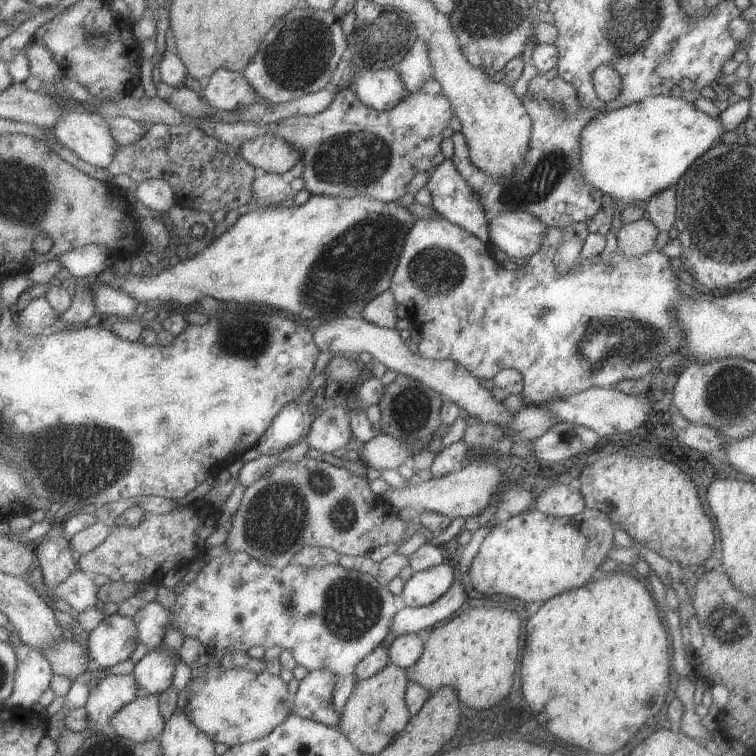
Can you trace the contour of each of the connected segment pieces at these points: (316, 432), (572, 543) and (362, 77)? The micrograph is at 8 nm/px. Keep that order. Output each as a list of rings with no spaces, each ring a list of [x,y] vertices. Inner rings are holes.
[[[326,404],[310,432],[312,448],[319,449],[325,454],[336,452],[350,444],[352,438],[355,438],[355,432],[348,411],[347,406],[342,408]]]
[[[585,508],[573,517],[555,517],[538,510],[512,516],[509,520],[492,528],[491,533],[481,544],[479,553],[473,560],[469,581],[472,594],[480,590],[480,598],[486,596],[490,602],[493,594],[506,594],[514,598],[532,602],[546,602],[552,596],[564,593],[566,590],[588,585],[594,572],[608,558],[614,543],[615,524],[600,510]]]
[[[358,68],[355,89],[366,106],[382,112],[396,108],[410,93],[405,78],[394,68]]]

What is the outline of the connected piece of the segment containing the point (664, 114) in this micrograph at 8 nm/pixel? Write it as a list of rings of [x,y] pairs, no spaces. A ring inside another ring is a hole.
[[[664,95],[646,97],[592,118],[591,124],[581,134],[581,170],[586,182],[611,196],[620,206],[629,203],[643,205],[657,192],[676,184],[694,160],[720,142],[724,132],[720,117],[712,118],[682,98]]]

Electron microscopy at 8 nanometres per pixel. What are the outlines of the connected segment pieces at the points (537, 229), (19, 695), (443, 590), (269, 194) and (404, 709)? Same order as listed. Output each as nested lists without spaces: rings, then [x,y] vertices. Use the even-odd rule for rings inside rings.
[[[512,211],[494,218],[490,223],[492,245],[510,256],[511,260],[524,262],[540,250],[548,226],[540,218],[526,211]]]
[[[18,641],[16,644],[19,656],[19,669],[17,674],[17,689],[14,694],[4,702],[4,707],[23,708],[33,711],[42,695],[52,686],[56,673],[53,662],[46,658],[42,649]]]
[[[450,564],[433,566],[428,570],[415,572],[405,584],[401,597],[402,605],[425,607],[440,600],[456,582],[456,568]]]
[[[261,173],[254,182],[255,200],[262,207],[281,205],[294,197],[290,176],[278,173]]]
[[[393,663],[376,676],[358,681],[342,713],[342,729],[364,754],[379,755],[408,728],[413,717],[408,700],[411,681],[409,670]]]

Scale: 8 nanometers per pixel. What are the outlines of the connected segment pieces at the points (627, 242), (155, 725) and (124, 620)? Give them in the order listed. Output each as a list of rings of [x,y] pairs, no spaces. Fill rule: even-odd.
[[[646,216],[643,219],[623,224],[615,230],[618,250],[627,257],[642,256],[656,248],[659,230]]]
[[[148,694],[138,697],[114,716],[112,728],[118,736],[135,742],[160,740],[167,726],[165,714],[162,712],[161,695]]]
[[[116,613],[93,630],[87,639],[92,658],[102,668],[108,669],[132,658],[132,654],[142,644],[141,630],[134,617]]]

